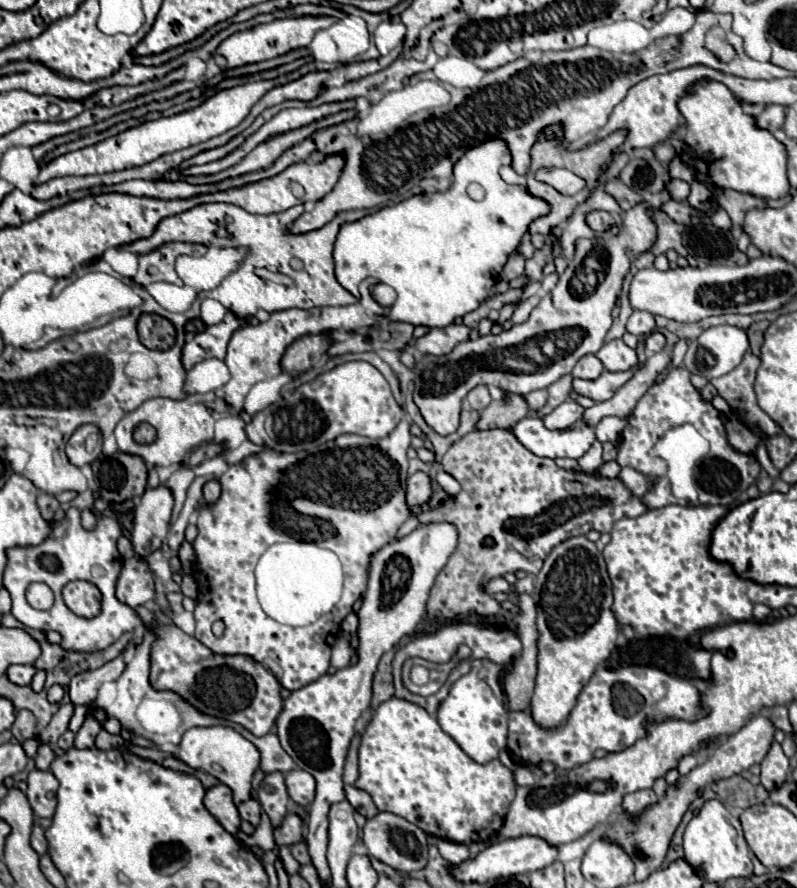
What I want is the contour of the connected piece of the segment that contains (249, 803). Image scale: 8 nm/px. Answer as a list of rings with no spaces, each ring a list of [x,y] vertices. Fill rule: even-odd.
[[[250,798],[250,800],[246,800],[246,802],[242,802],[242,804],[238,806],[238,812],[240,812],[240,818],[242,818],[242,820],[248,820],[250,824],[258,826],[262,806],[260,806],[260,802],[258,802],[258,800]]]

